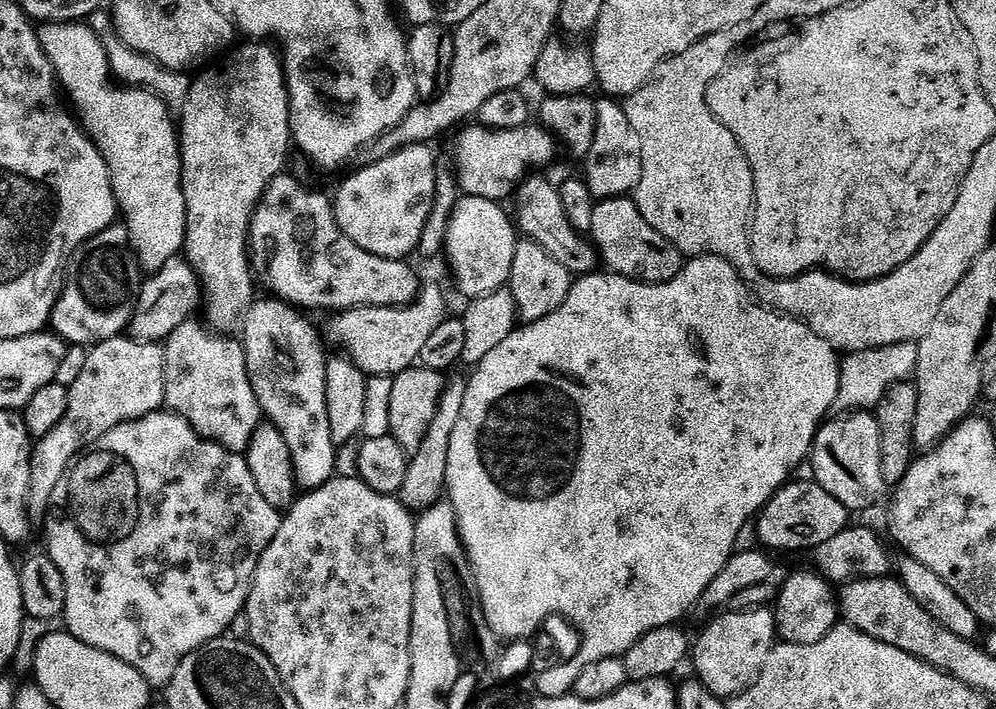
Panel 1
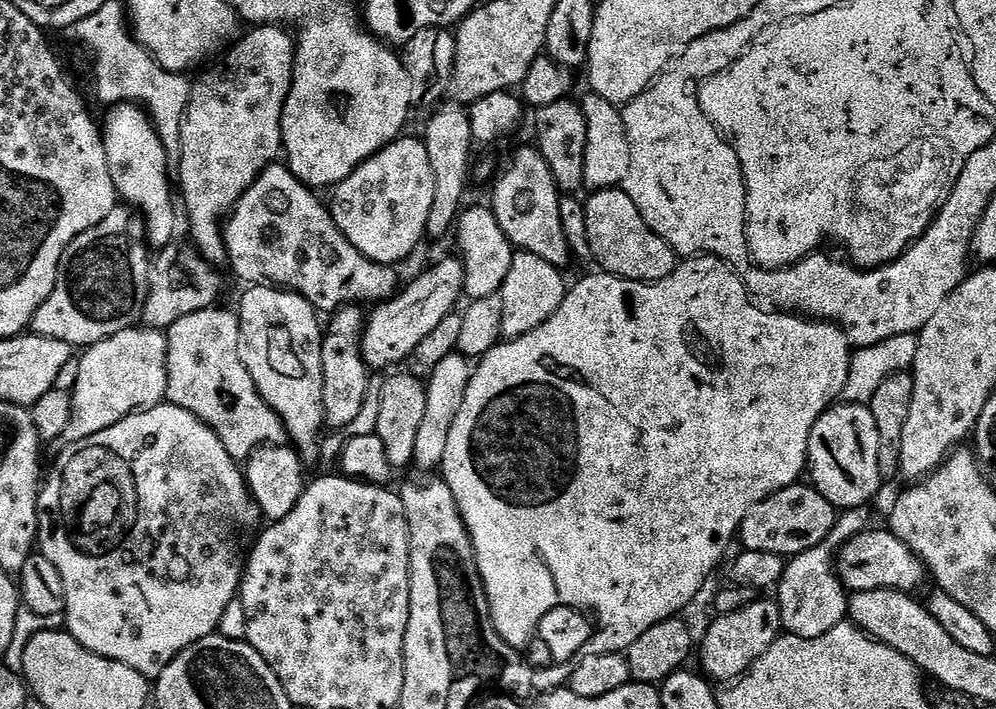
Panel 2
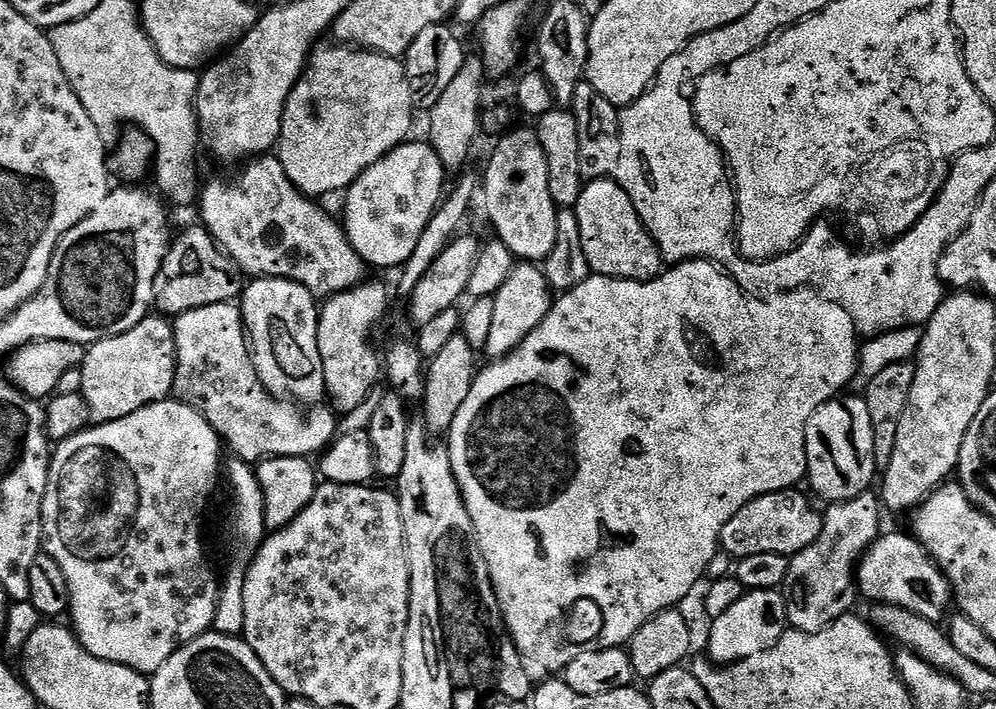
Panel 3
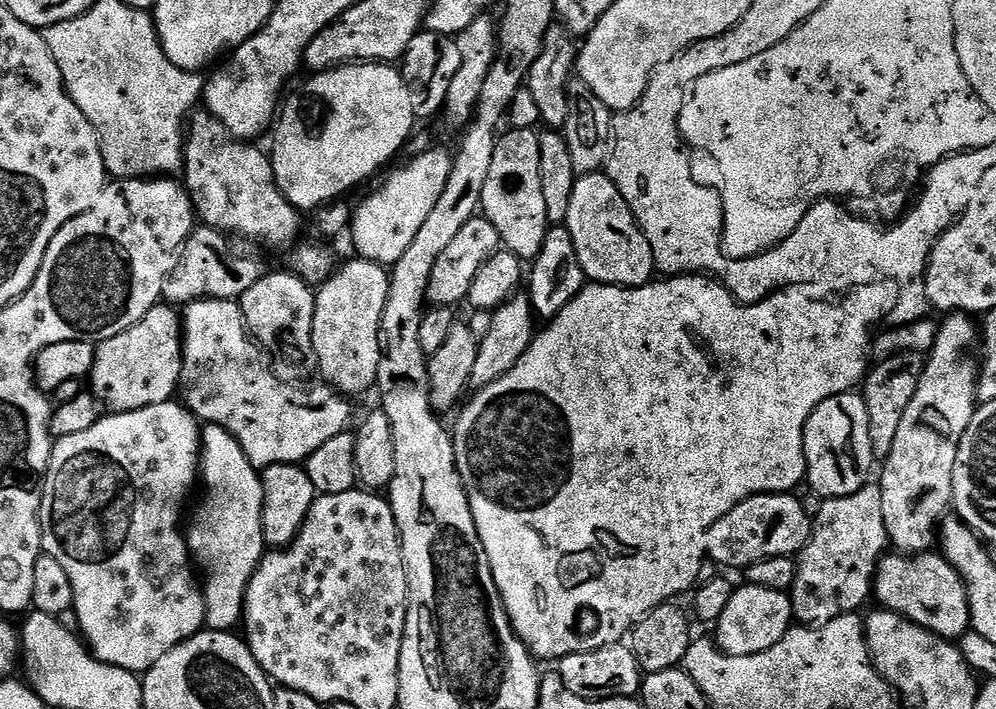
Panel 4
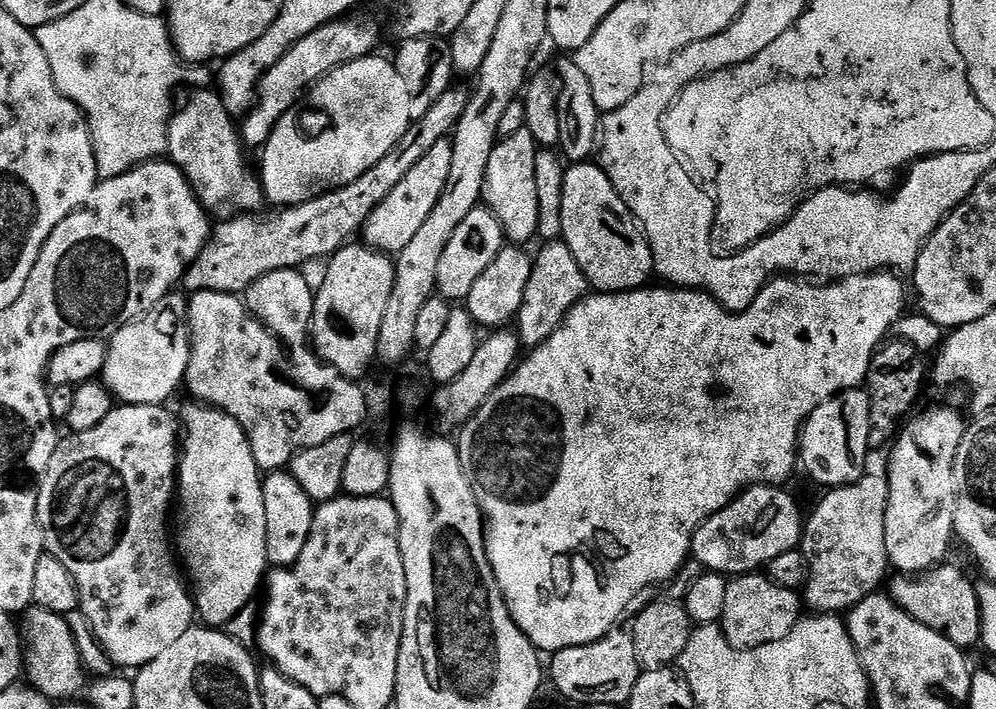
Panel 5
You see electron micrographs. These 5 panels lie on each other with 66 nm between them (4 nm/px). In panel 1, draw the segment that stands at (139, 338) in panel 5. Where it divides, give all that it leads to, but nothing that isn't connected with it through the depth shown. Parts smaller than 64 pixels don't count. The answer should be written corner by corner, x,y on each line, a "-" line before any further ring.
121,334
112,340
95,345
86,358
86,366
78,377
78,382
68,389
68,405
62,422
50,430
32,445
32,461
28,486
27,514
33,521
43,521
48,511
48,502
54,486
58,486
58,478
67,470
69,464
85,452
98,438
110,434
120,424
148,416
151,412
159,412
164,408
164,350
160,344
146,344
142,340
134,340

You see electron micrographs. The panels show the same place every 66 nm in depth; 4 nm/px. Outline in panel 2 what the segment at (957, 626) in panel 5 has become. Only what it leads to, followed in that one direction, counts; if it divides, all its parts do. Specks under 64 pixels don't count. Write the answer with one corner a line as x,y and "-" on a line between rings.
869,527
854,538
850,538
834,557
834,567
840,581
849,593
866,590
896,590
909,594
919,593
919,588
926,581
926,569
923,562
916,557
887,527

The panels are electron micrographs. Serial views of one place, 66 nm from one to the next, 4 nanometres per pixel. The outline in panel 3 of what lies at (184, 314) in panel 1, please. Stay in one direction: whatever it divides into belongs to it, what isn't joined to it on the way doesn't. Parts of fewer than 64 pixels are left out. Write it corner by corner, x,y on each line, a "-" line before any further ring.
188,228
173,239
156,279
154,308
157,313
175,318
211,304
231,304
246,287
245,273
225,254
207,228

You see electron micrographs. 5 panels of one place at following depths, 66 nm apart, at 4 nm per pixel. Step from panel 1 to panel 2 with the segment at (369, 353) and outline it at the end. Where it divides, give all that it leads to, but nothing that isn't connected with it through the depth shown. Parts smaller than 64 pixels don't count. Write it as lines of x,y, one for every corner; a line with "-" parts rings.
460,258
455,260
440,260
433,268
428,268
417,280
412,280
399,294
387,302
380,302
367,317
364,325
364,334
360,337
360,349
364,355
364,361
368,363
369,369
392,368
400,364
404,359
415,357
418,345
422,338
429,336
433,330
440,325
442,318
446,318
451,312
457,311
460,298
465,295
464,290
464,262

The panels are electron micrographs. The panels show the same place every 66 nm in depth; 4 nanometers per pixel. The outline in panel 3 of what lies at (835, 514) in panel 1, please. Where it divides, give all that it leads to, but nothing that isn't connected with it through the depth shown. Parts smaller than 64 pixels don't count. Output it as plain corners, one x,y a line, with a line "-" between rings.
787,488
774,494
759,496
754,502
742,506
720,535
720,547
737,561
750,554
782,554
789,558
806,550
818,534
822,534
824,521
821,509
815,508
796,488

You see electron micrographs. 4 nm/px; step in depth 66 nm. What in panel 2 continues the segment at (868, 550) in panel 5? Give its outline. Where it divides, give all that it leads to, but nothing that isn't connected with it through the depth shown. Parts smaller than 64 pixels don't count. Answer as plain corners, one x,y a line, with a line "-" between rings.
850,508
841,511
836,518
834,530
818,546
791,557
784,565
784,573
774,589
776,605
780,607
780,626
789,636
822,638
834,626
845,623
848,615
849,593
840,581
834,567
834,557
850,538
869,527
867,511
864,508

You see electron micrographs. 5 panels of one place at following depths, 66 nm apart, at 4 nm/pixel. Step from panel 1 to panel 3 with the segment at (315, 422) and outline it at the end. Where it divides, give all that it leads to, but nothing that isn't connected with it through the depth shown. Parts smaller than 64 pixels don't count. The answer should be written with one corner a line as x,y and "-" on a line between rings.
265,276
253,279
245,287
238,307
244,320
254,370
258,370
258,378
262,378
268,393
301,405
319,405
326,393
322,354
318,354
320,308
316,297
298,282
280,276

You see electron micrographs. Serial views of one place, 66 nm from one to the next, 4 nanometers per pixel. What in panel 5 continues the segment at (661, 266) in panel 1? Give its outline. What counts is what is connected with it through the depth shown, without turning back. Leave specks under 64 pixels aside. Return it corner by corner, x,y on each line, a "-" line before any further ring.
576,162
564,173
562,239
596,292
633,292
653,279
648,240
599,163

